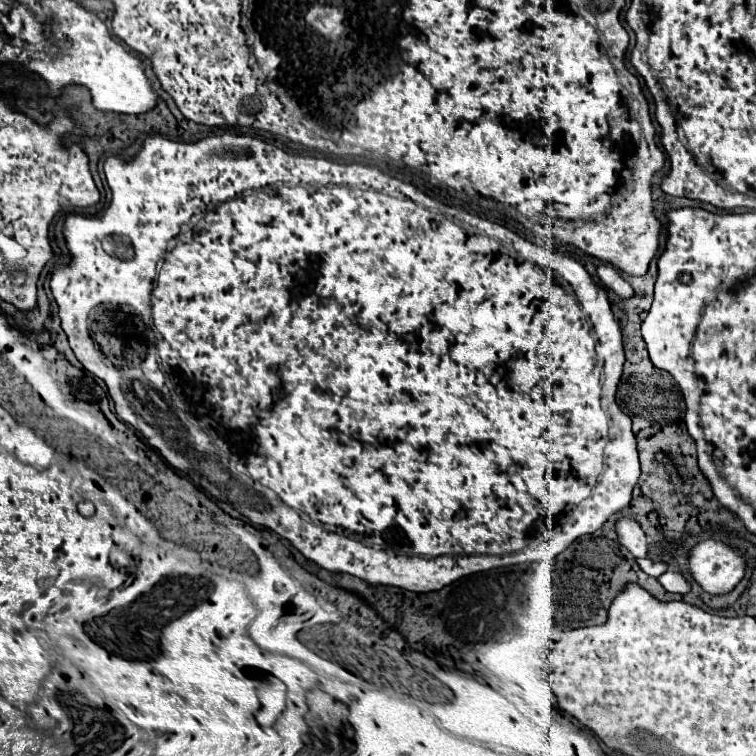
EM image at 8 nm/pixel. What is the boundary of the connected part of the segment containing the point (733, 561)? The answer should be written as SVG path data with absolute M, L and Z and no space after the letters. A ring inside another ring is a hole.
M704 539L690 549L688 571L706 593L726 595L744 579L746 559L740 549Z

